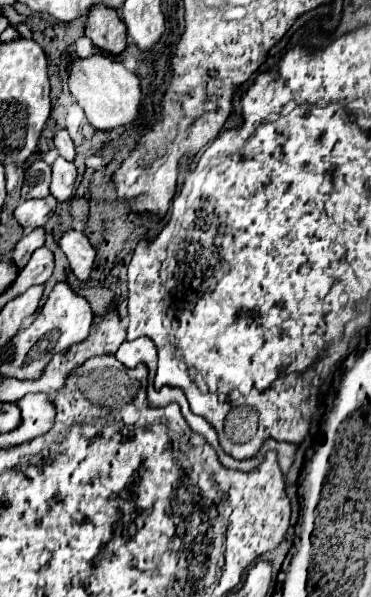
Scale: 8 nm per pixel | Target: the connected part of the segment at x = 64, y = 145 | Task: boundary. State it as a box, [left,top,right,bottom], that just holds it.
[54,130,76,160]

